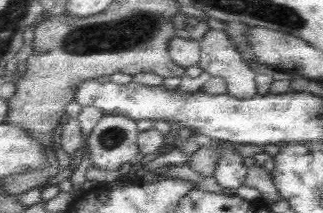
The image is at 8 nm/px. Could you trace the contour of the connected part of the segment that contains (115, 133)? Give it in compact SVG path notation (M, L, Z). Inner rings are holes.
M106 114L88 137L88 158L104 172L119 170L138 155L136 120Z

